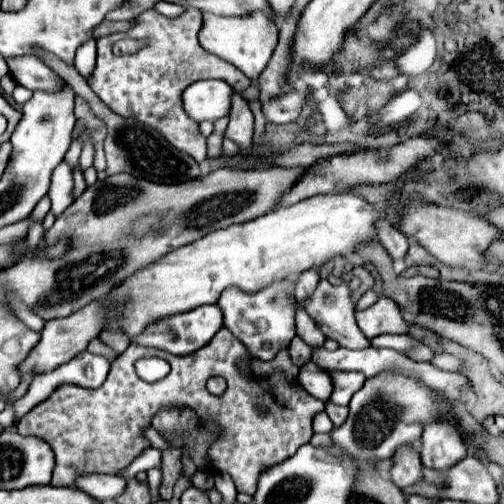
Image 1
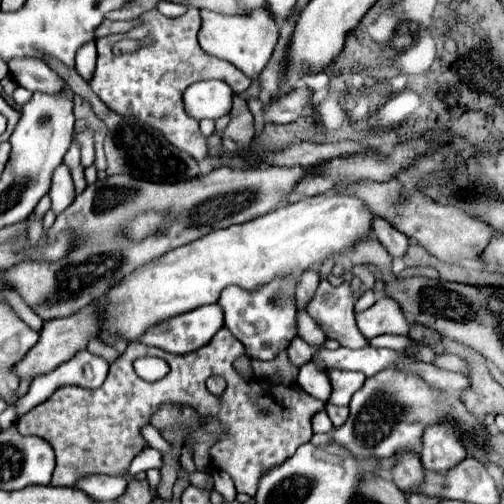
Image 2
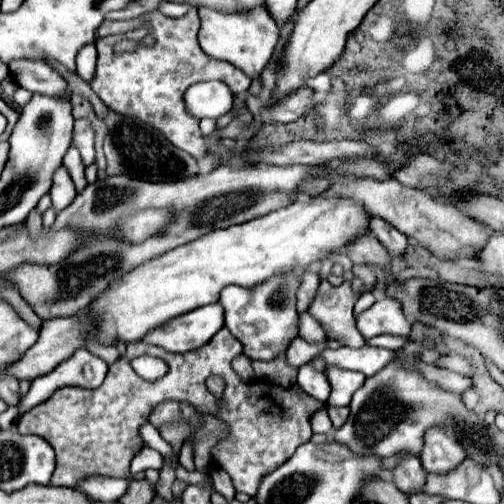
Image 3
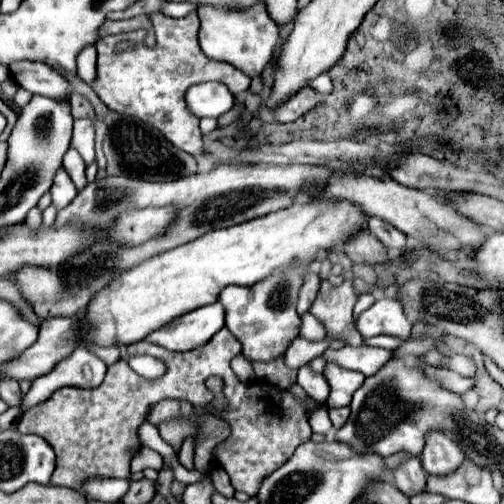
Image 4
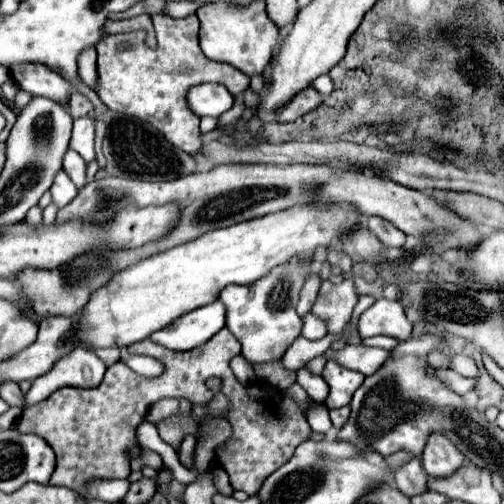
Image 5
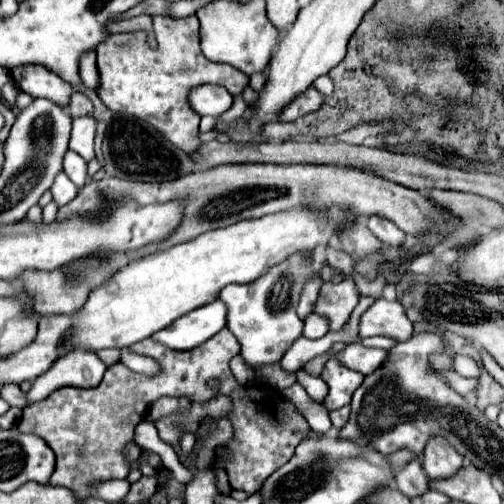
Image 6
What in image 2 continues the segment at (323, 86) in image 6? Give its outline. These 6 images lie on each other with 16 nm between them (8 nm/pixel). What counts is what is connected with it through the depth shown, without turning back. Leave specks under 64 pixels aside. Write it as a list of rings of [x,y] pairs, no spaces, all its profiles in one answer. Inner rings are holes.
[[[326,72],[304,74],[302,80],[304,80],[304,84],[306,84],[310,90],[322,90],[322,88],[328,88],[328,74],[326,74]]]

